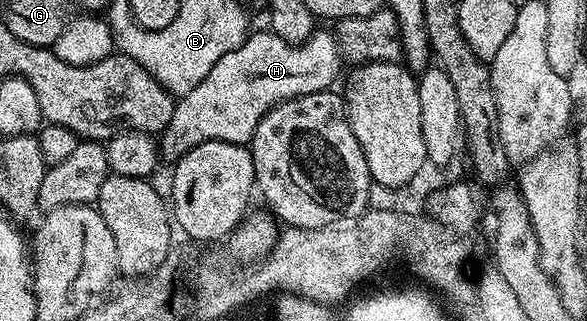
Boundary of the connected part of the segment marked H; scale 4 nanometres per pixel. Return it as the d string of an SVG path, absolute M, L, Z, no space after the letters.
M323 27L316 28L307 41L302 41L300 45L290 45L285 43L273 32L264 33L252 32L244 41L241 47L221 55L217 63L213 63L213 71L189 91L189 95L178 98L175 103L175 110L169 119L169 123L163 128L157 144L160 154L174 163L183 157L193 147L197 147L206 141L224 141L234 145L247 145L251 136L257 131L257 123L275 105L285 103L294 97L309 95L310 93L321 93L332 88L335 76L339 73L341 58L339 55L339 44L335 41L334 32L323 30Z

